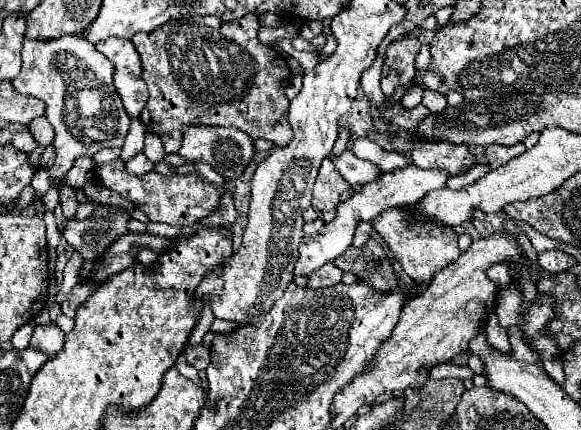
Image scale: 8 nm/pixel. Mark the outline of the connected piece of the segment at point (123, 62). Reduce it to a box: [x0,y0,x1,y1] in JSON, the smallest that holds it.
[98,39,148,119]

